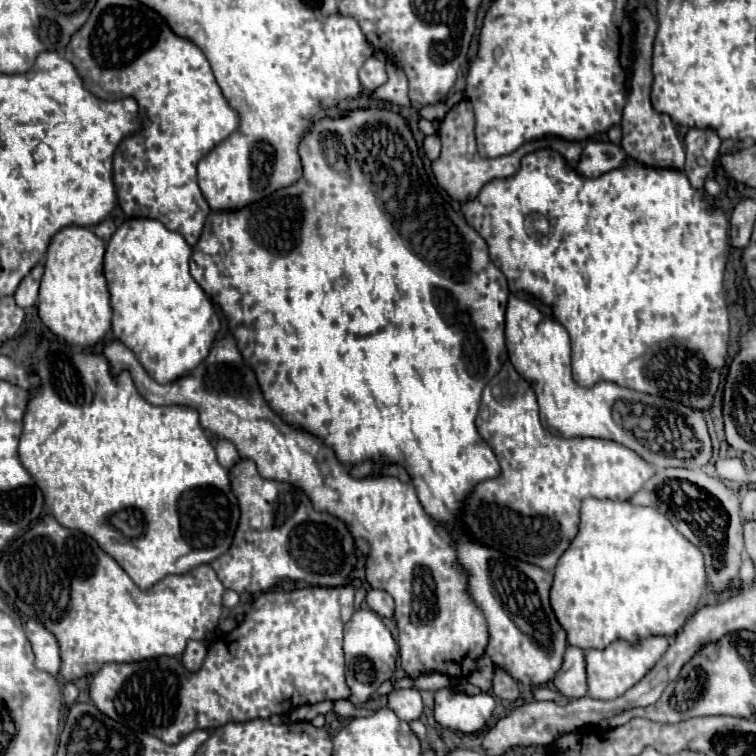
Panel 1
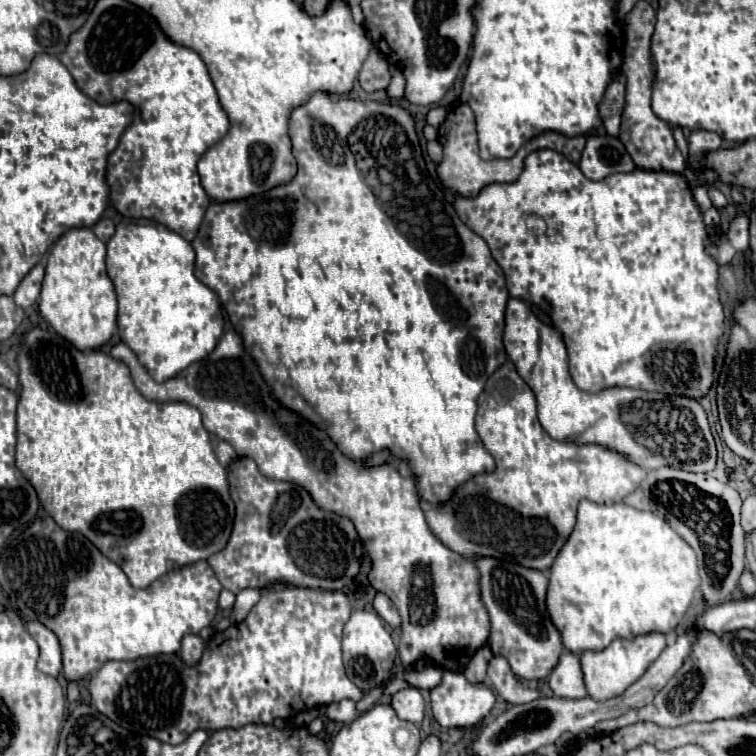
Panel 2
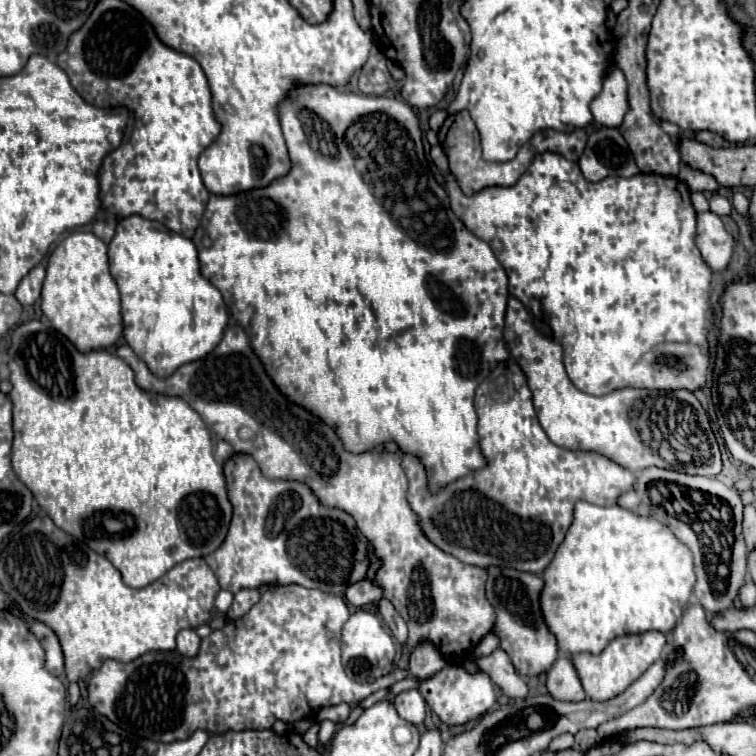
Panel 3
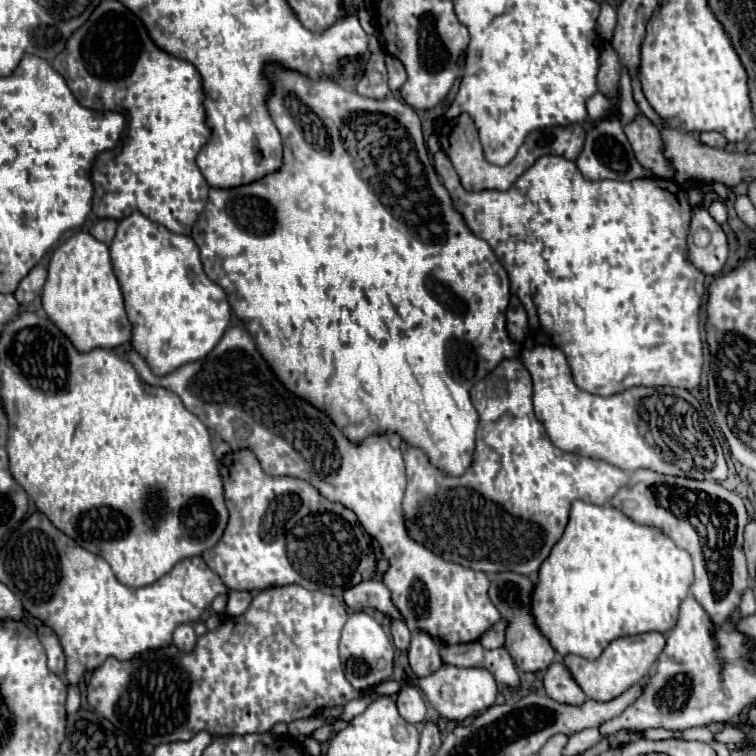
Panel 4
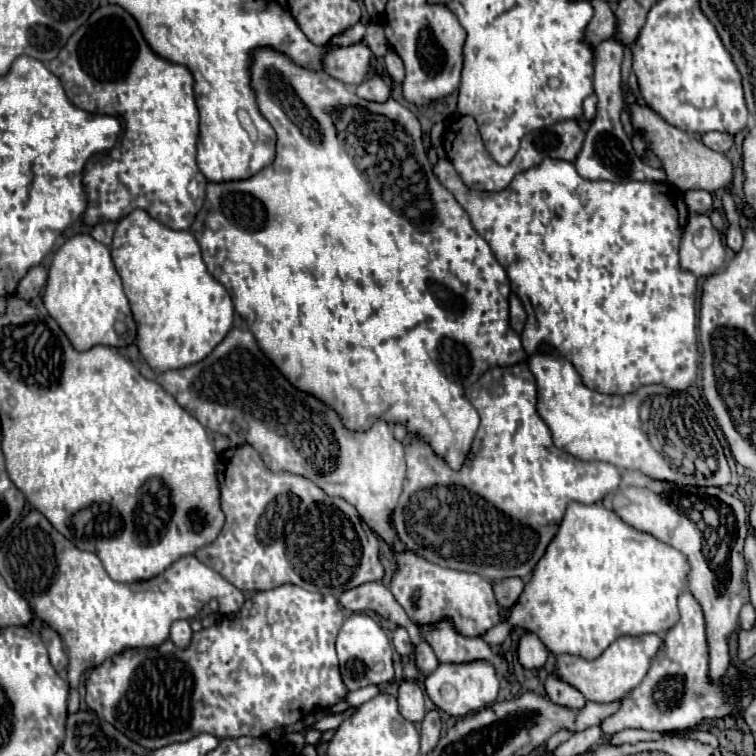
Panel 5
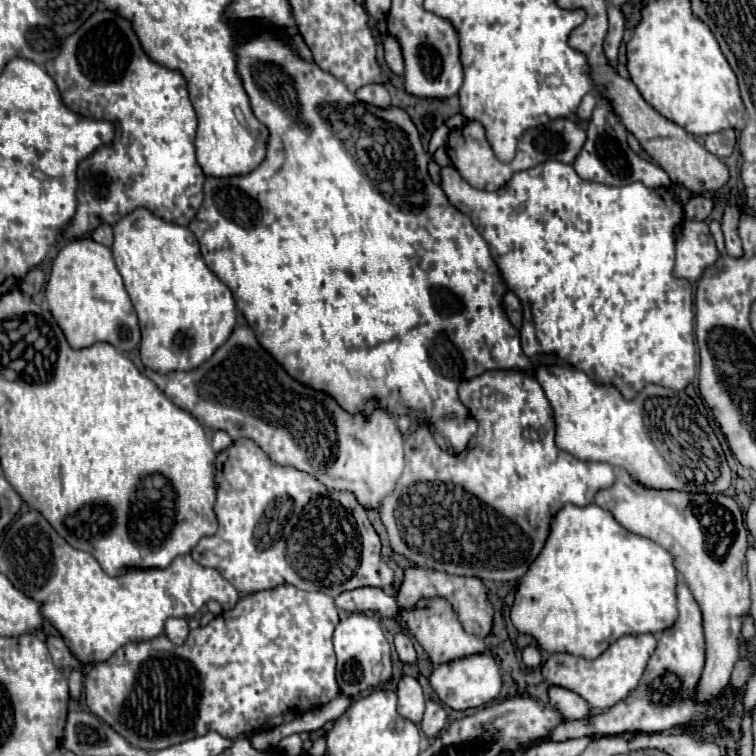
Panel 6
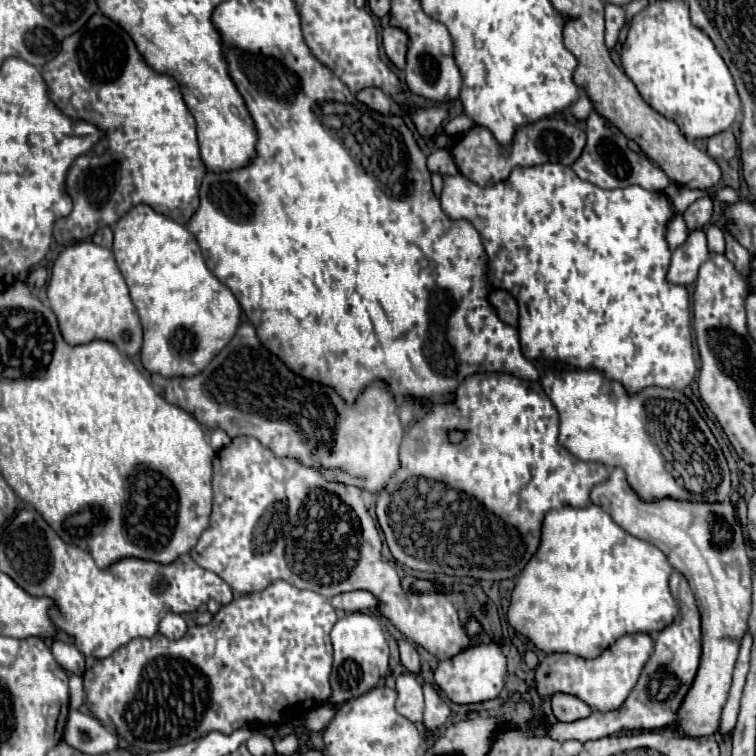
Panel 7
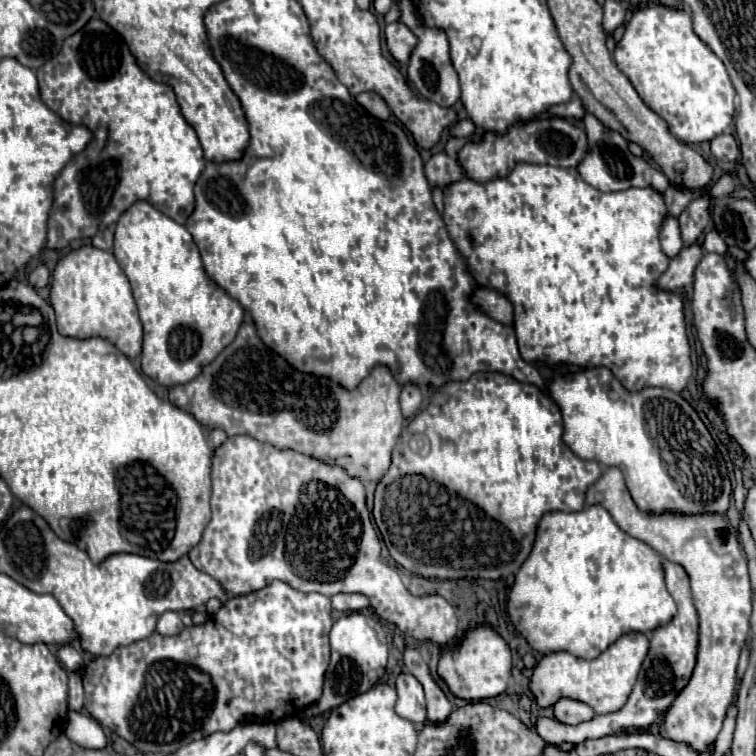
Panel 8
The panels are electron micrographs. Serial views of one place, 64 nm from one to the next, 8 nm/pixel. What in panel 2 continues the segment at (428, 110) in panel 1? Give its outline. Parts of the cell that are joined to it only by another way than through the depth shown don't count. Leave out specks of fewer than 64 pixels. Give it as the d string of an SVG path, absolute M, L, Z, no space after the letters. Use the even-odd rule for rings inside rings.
M438 106L438 108L432 108L430 112L428 112L428 124L430 126L434 126L434 128L438 128L442 122L444 122L444 118L446 118L446 108L442 108L442 106Z

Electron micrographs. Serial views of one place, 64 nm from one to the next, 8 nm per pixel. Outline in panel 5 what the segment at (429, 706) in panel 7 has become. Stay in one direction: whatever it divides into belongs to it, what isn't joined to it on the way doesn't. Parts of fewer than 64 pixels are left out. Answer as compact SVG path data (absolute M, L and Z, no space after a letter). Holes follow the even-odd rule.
M430 710L426 712L424 720L422 720L422 754L430 752L436 744L438 744L438 738L440 738L440 730L442 730L442 720L440 720L440 712L438 710Z

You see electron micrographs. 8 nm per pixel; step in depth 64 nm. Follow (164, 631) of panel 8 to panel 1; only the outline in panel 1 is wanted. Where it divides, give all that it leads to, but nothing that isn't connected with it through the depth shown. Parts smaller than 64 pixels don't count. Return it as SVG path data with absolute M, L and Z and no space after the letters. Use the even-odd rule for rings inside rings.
M190 640L190 642L186 644L184 654L182 654L184 666L186 666L190 672L196 672L196 670L202 666L202 662L204 662L206 652L208 652L208 650L206 650L206 644L204 644L202 640Z

